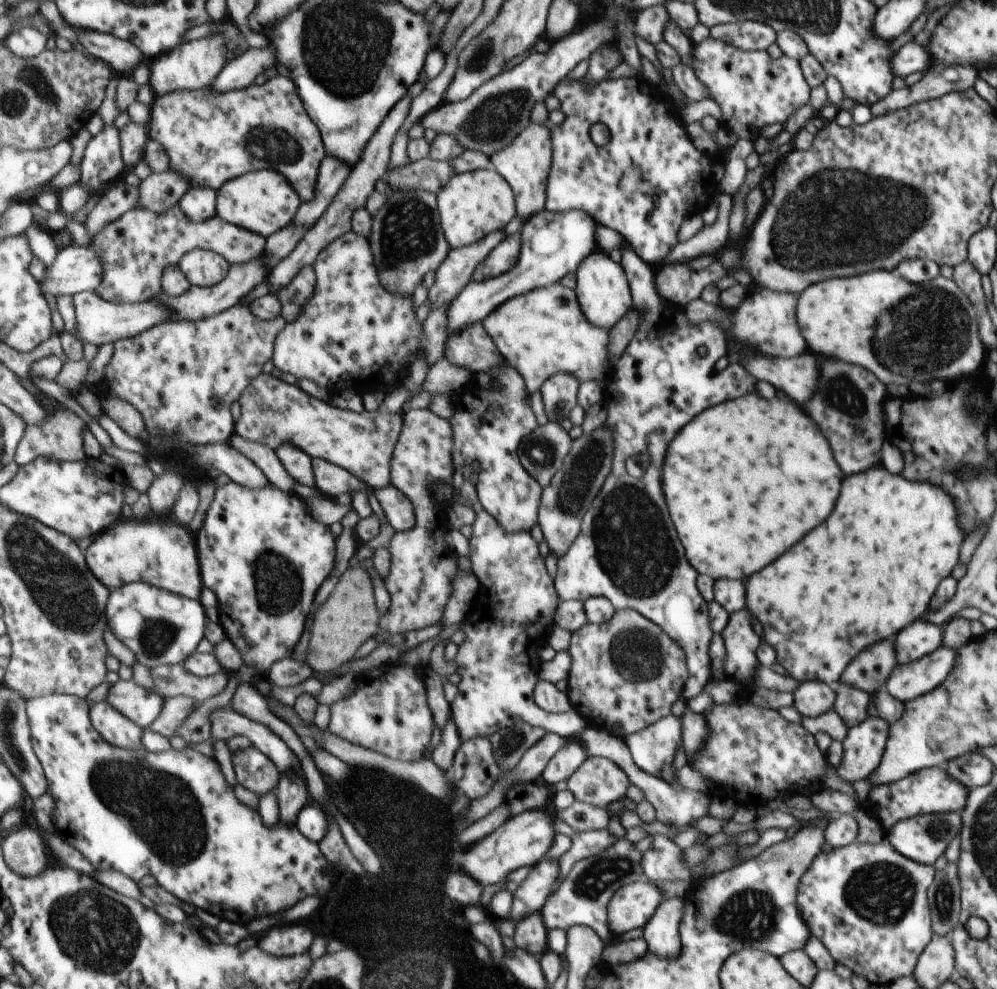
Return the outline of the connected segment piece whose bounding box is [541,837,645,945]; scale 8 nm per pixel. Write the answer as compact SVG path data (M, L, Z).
M622 837L606 850L598 852L595 856L580 858L570 870L568 878L560 884L560 888L549 896L541 908L544 914L546 930L562 928L566 931L576 924L590 926L600 936L606 945L615 942L612 931L607 922L607 906L612 895L621 886L634 884L645 878L642 870L642 853L636 850L630 840Z

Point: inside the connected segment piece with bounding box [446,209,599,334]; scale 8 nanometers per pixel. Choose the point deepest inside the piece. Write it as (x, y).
(554, 244)

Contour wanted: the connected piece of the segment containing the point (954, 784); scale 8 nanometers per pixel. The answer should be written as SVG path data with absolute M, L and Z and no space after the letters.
M942 766L932 767L919 770L902 780L898 780L898 782L894 782L894 784L872 787L866 798L864 811L876 819L886 832L894 824L898 824L900 820L906 820L908 816L961 812L967 806L969 797L970 790L967 785L960 784L960 781L956 780Z

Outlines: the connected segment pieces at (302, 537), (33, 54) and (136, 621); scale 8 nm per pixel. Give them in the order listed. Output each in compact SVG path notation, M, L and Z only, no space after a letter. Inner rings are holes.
M232 481L217 489L197 541L204 582L218 596L219 622L226 630L226 638L242 652L245 664L257 666L266 676L280 660L294 658L315 611L316 594L336 570L339 540L332 527L316 520L308 501L293 492L284 492L276 485L256 490Z
M28 26L12 32L4 42L14 54L22 58L35 59L48 50L50 38L42 30Z
M133 582L112 590L108 605L109 623L148 668L187 663L198 652L208 632L208 614L200 600L176 594L145 582Z

